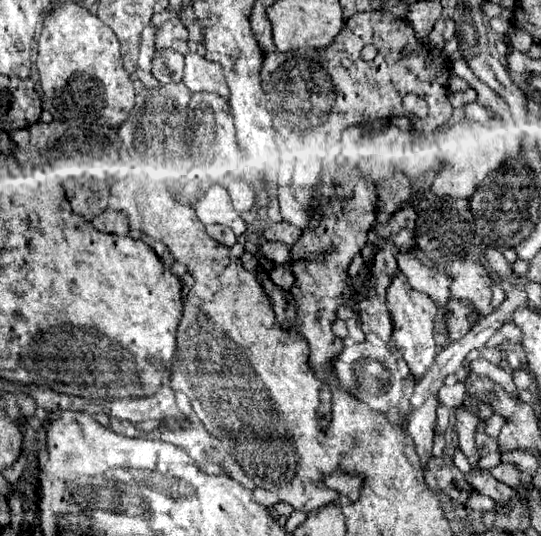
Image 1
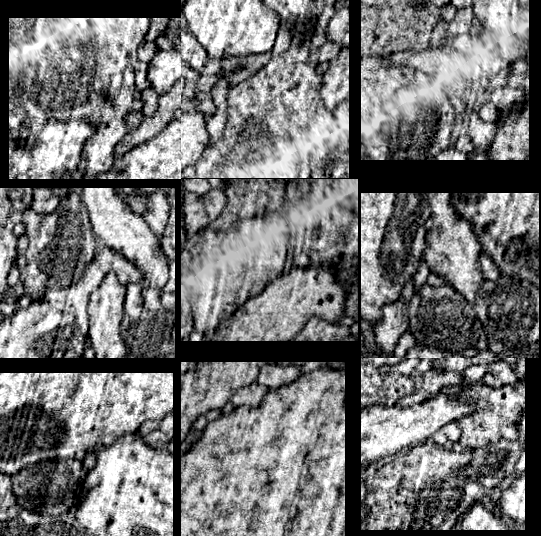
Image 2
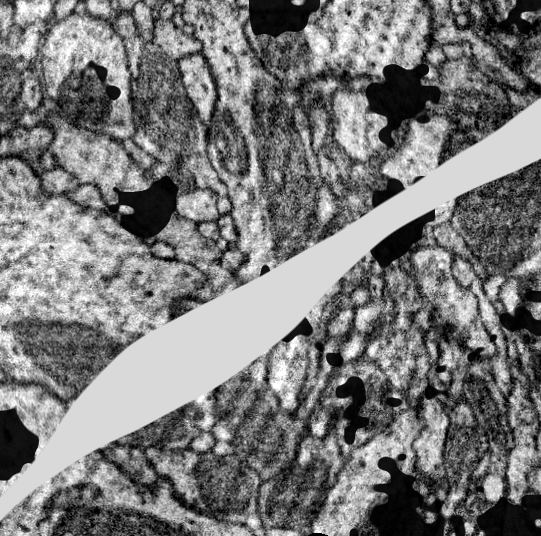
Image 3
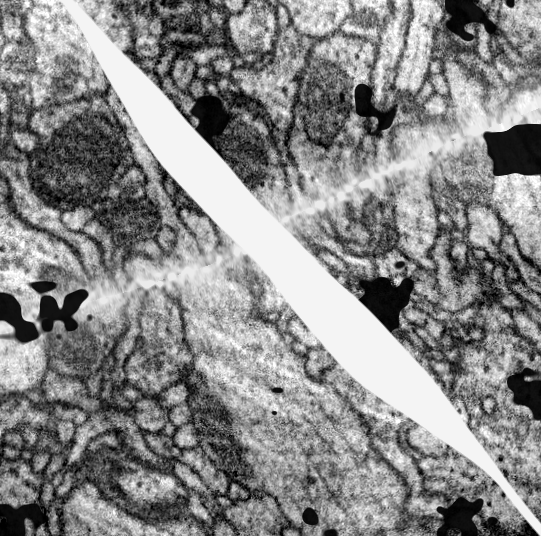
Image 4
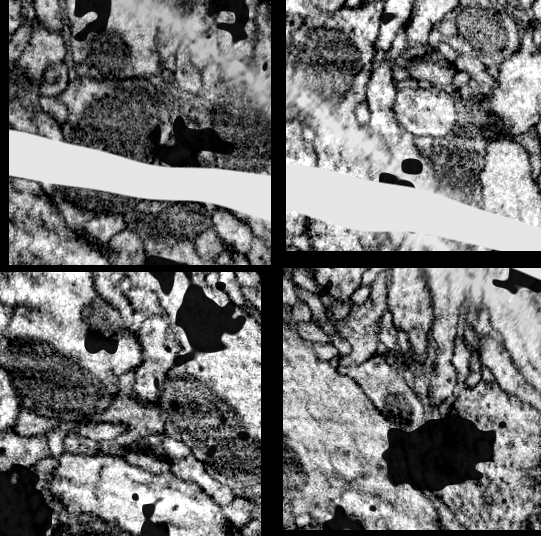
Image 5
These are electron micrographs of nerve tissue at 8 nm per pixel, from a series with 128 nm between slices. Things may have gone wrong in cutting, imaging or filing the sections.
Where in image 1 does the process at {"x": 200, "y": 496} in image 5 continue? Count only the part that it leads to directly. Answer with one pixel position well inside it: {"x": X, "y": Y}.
{"x": 96, "y": 489}

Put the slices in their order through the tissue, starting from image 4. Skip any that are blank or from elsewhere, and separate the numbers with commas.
4, 5, 1, 3, 2

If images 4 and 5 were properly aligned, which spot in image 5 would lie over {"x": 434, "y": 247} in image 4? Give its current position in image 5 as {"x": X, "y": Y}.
{"x": 427, "y": 281}

